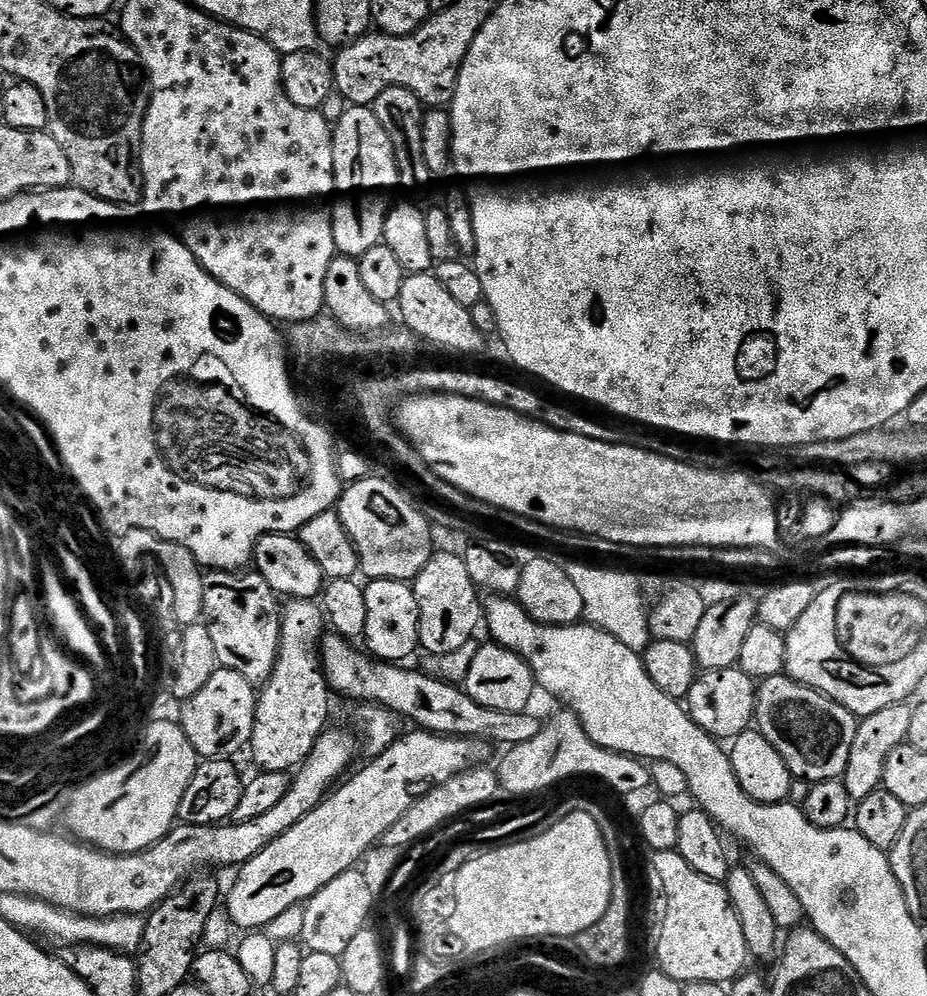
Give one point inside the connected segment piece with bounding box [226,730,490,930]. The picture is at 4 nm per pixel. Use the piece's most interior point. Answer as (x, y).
(335, 837)

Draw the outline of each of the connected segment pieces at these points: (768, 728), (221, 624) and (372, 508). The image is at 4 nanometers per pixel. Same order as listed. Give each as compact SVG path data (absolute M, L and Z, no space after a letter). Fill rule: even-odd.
M787 674L771 676L769 680L759 681L756 694L755 727L782 754L786 766L798 780L809 780L814 785L827 780L839 780L846 770L846 762L850 762L850 745L854 742L858 717L846 706L834 702L826 694L813 688L799 684Z
M216 574L204 590L202 623L214 641L216 663L235 670L246 682L263 686L272 677L280 653L282 604L259 574ZM280 603L280 604L279 604Z
M375 474L347 485L340 493L338 511L342 518L342 526L346 526L346 534L350 534L352 545L356 547L360 559L360 572L366 574L368 580L415 581L416 575L434 554L433 529L428 523L427 515L423 511L419 512L390 481L379 480Z

